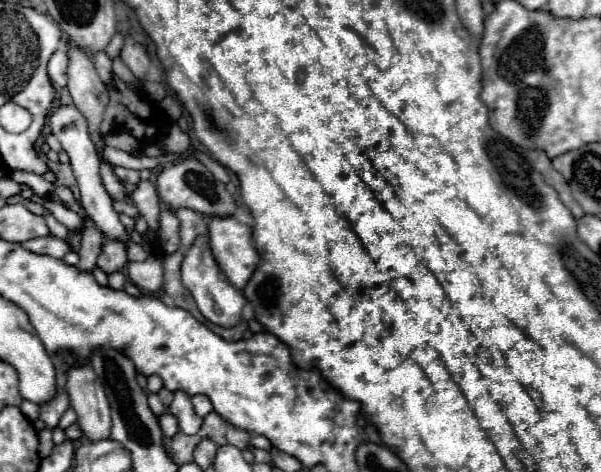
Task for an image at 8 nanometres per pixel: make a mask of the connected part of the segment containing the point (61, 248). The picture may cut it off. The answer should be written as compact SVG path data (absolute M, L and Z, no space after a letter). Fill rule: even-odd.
M56 236L34 238L34 240L28 240L28 242L22 242L22 246L30 252L46 254L46 256L52 256L52 258L64 258L70 252L70 244L66 240L56 238Z

